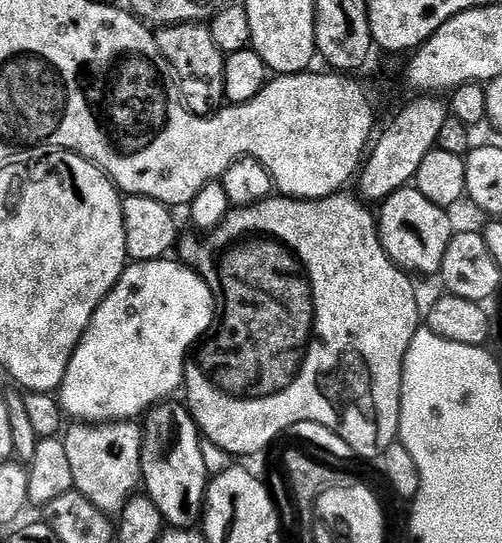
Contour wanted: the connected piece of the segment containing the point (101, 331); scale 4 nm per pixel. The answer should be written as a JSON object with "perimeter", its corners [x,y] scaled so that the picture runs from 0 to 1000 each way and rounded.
{"perimeter":[[[345,475],[305,477],[303,481],[287,481],[285,484],[267,481],[253,490],[237,510],[233,525],[207,547],[207,554],[191,569],[191,576],[183,584],[183,591],[175,599],[175,606],[167,613],[167,621],[155,632],[153,643],[143,650],[143,665],[135,672],[135,680],[127,687],[127,702],[120,715],[120,740],[125,759],[133,766],[141,764],[141,773],[161,775],[181,783],[199,779],[231,779],[237,775],[267,775],[277,768],[289,766],[301,750],[315,748],[317,742],[333,740],[341,731],[357,726],[359,715],[365,711],[371,680],[375,674],[375,656],[380,652],[382,641],[408,617],[410,608],[422,599],[426,589],[426,549],[414,532],[408,514],[384,490],[361,492],[355,484],[345,484]]]}

